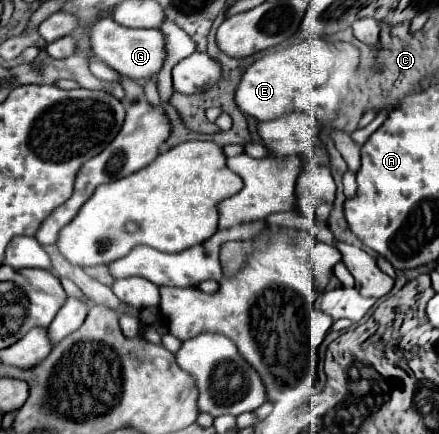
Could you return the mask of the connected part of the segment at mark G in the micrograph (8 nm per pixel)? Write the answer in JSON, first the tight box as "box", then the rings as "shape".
{"box":[89,17,165,79],"shape":[[[103,17],[93,21],[89,31],[91,49],[97,59],[107,63],[121,75],[131,79],[147,79],[159,73],[165,59],[165,37],[157,29],[129,29],[115,23],[111,17]]]}

